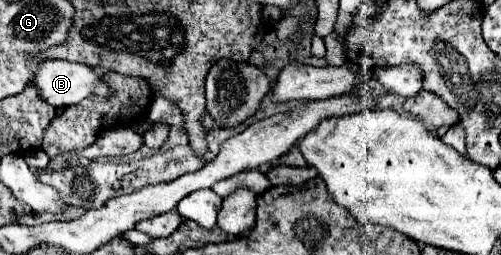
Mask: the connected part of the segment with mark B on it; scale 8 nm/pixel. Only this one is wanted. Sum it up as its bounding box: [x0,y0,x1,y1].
[33,60,113,108]

